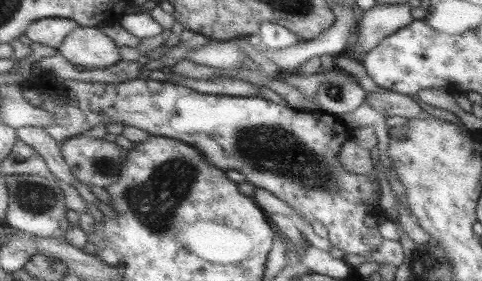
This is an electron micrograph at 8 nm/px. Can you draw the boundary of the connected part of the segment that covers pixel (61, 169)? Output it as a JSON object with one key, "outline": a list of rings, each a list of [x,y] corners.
{"outline":[[[21,126],[17,128],[19,139],[31,145],[46,160],[50,171],[61,181],[73,185],[81,178],[74,172],[74,168],[67,164],[61,143],[55,140],[47,130],[37,126]]]}

